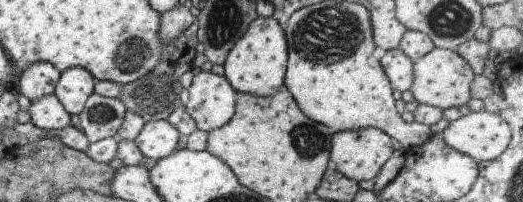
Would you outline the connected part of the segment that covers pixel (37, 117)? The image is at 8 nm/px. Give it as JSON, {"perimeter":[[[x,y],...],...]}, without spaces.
{"perimeter":[[[55,95],[44,96],[31,102],[31,124],[45,130],[62,130],[70,125],[71,115],[66,112]]]}

